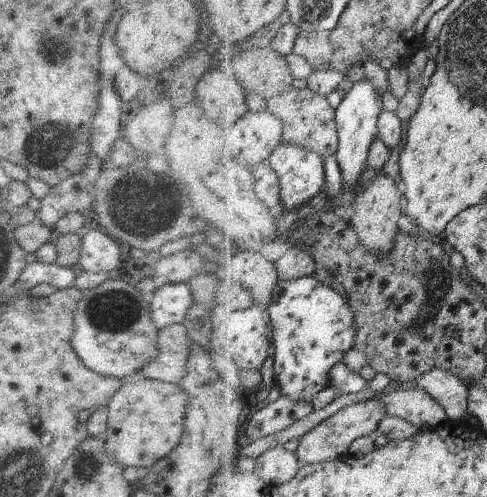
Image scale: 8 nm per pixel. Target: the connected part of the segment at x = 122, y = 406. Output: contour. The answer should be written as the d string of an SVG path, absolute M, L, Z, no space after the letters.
M144 379L123 384L107 404L109 417L107 429L102 434L106 452L124 468L140 466L151 469L160 459L167 457L180 444L189 403L189 394L178 384L168 384L154 379Z

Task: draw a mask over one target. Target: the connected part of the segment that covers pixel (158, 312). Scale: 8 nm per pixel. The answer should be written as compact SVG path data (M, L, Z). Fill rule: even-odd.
M163 283L156 288L149 296L149 307L153 323L158 331L185 321L189 308L194 304L192 293L192 288L188 283Z

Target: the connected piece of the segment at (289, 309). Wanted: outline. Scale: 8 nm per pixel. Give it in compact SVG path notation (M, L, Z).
M314 275L300 280L280 280L267 309L276 347L273 357L277 356L277 346L288 346L288 356L300 356L302 398L314 398L328 387L328 382L318 380L328 380L332 368L344 360L350 348L356 347L359 327L350 298L346 300L338 290Z

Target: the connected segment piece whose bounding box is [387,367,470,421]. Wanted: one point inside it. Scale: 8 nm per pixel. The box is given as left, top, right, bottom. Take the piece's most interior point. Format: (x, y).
(448, 388)

